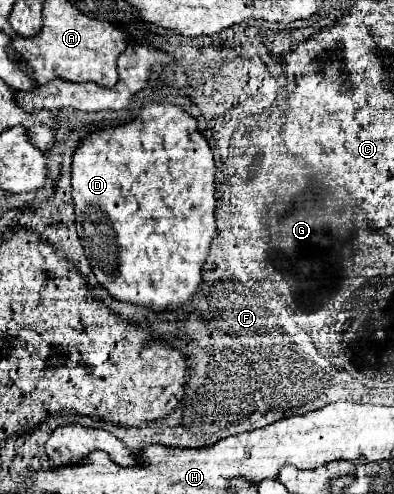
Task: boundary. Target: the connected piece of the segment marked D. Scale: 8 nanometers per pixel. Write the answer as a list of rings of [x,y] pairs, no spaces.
[[[149,103],[141,109],[139,117],[111,129],[101,129],[93,131],[87,137],[83,137],[73,153],[73,163],[71,163],[71,195],[75,203],[75,227],[77,235],[81,239],[81,245],[85,249],[85,255],[93,267],[95,277],[99,283],[119,301],[127,303],[137,303],[137,305],[147,305],[153,309],[177,309],[185,301],[189,301],[191,295],[195,295],[201,287],[201,267],[209,255],[211,239],[215,235],[215,163],[213,163],[213,153],[205,137],[197,131],[197,121],[179,105],[173,103]]]

